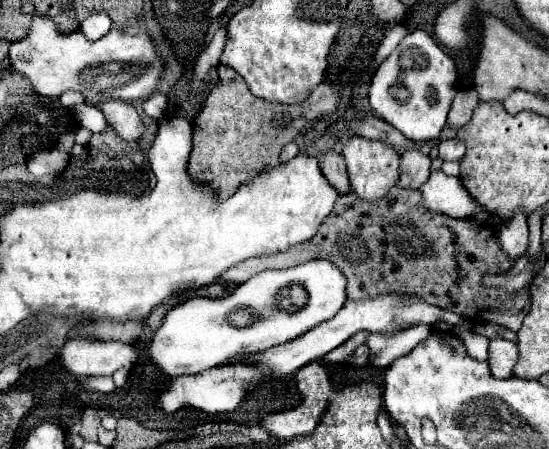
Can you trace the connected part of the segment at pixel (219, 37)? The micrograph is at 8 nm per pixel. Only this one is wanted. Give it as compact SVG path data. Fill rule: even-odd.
M218 29L214 39L210 41L210 45L202 51L202 55L196 61L196 71L194 71L194 91L198 91L202 87L202 79L206 77L206 73L212 67L220 65L220 55L222 49L226 47L226 29Z

